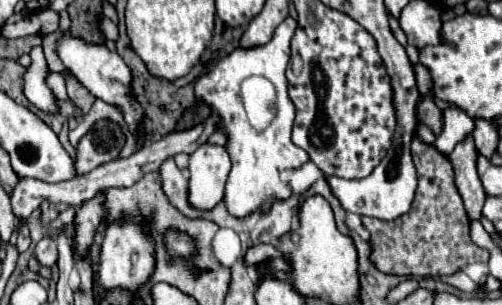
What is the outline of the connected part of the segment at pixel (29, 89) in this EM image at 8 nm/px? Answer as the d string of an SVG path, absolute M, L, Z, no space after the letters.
M40 45L34 47L30 51L30 57L32 57L32 65L26 69L26 75L24 75L24 93L30 99L30 103L34 103L38 109L46 113L56 113L56 97L46 85L48 65L46 65L42 47Z

